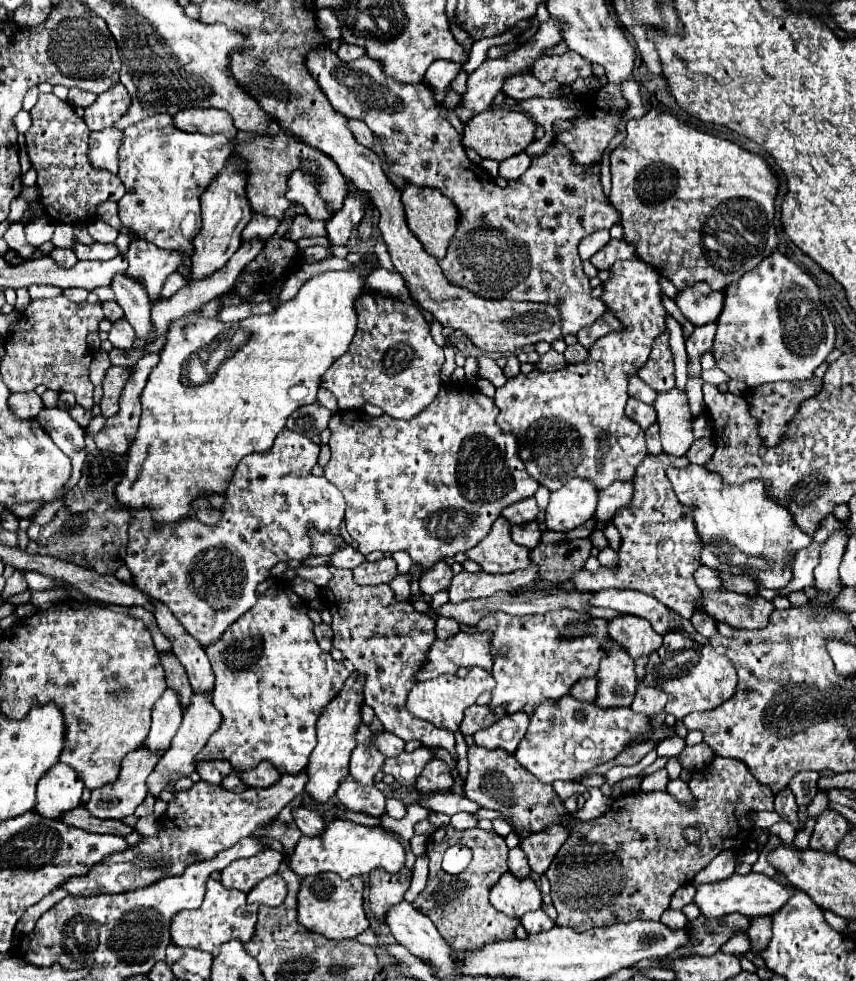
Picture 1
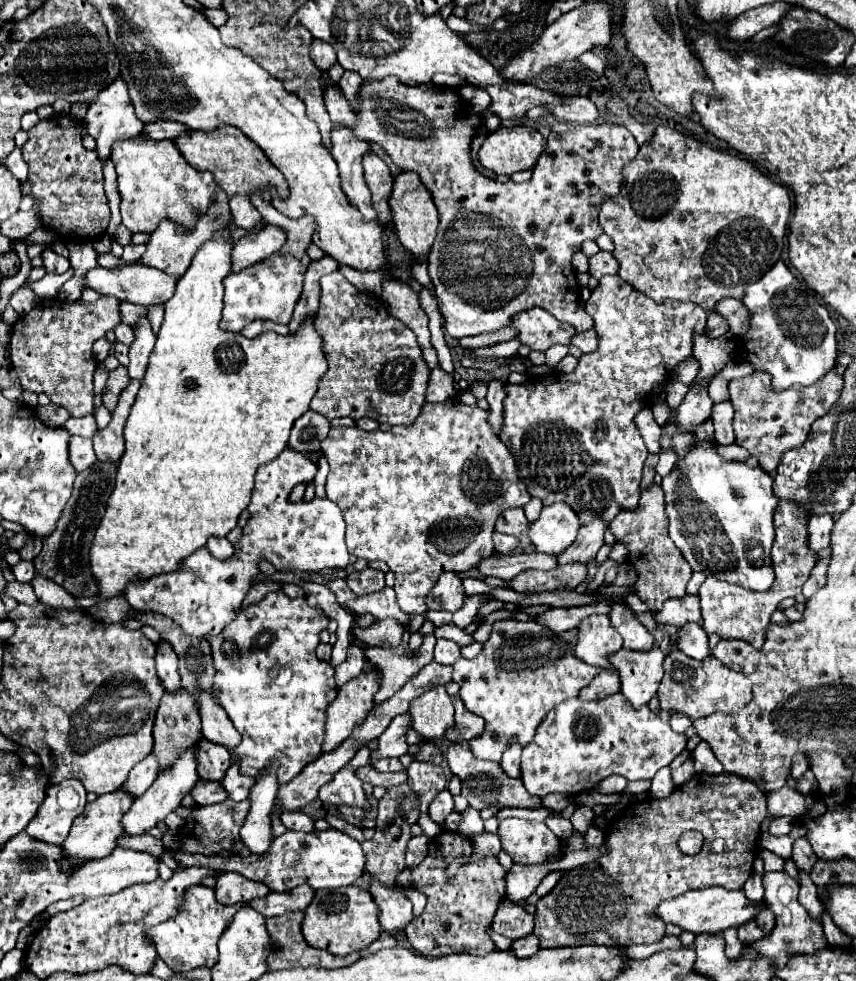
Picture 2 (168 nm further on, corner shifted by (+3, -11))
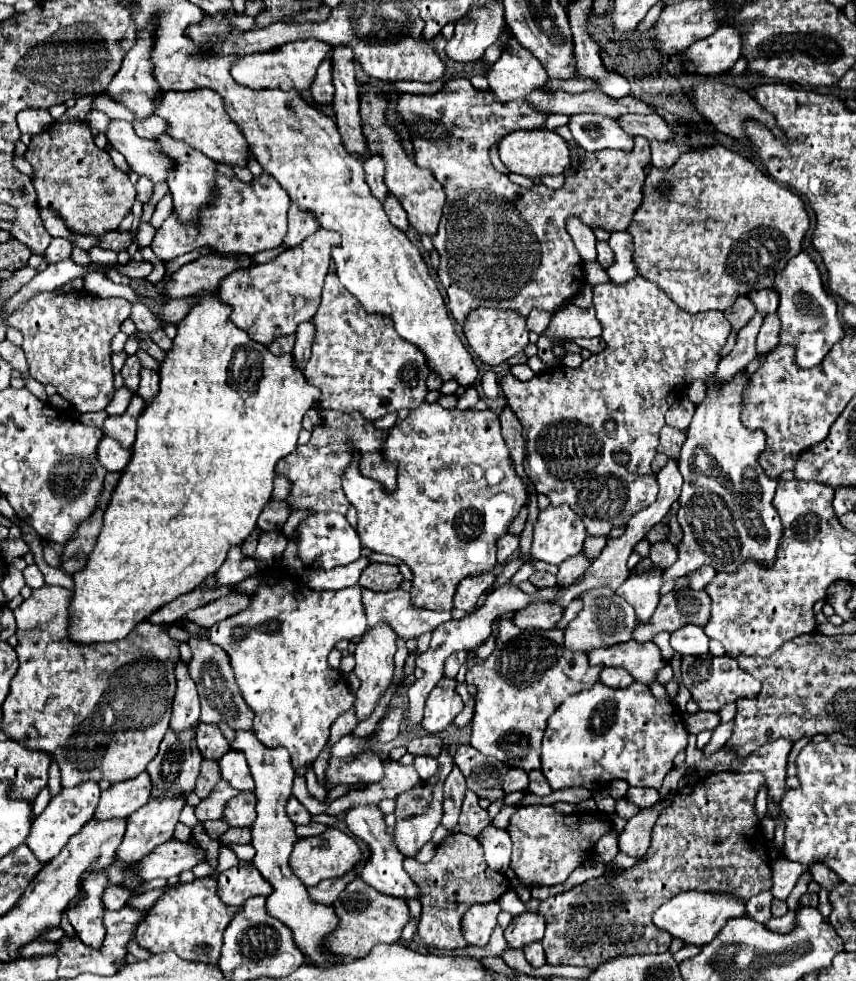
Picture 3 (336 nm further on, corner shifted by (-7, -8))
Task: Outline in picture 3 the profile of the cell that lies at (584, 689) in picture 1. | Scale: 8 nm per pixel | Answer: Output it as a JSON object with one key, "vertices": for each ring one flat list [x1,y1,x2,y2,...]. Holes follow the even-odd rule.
{"vertices":[[610,667,610,669,602,669,600,673,600,681,608,687,628,687,630,683,634,683,634,677,630,673,626,673,626,669,618,669,618,667]]}

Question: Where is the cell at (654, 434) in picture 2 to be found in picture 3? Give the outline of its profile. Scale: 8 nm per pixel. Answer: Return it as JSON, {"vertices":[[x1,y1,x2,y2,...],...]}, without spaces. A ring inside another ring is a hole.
{"vertices":[[664,427,660,431,660,445,658,445,658,453,666,453,670,459,678,459,682,441,686,439,686,435,674,427]]}

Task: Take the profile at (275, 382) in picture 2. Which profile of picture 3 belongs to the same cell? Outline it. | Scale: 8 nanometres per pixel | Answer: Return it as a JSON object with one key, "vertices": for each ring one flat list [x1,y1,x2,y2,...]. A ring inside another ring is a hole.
{"vertices":[[196,297,198,305,178,323,178,335,174,339,174,347,168,351,166,361,160,367,160,393,154,397,154,401,144,409,144,413,138,419,138,433,136,433,136,443,134,443,134,455,128,467,124,469,110,503,104,511,104,523,102,531,96,539,96,547,88,555,88,563,82,571,74,573,74,597,68,609,68,637,76,645,94,645,94,643,106,643,106,641,120,641,130,635,130,631,144,619,148,619,154,611,170,603,172,599,190,593,198,589,210,575,214,575,220,565,224,563,230,547,244,543,244,539,254,531,256,519,264,505,272,499,272,489,274,489,274,467,276,463,290,455,298,447,298,435,302,431,302,419,310,407,314,407,320,399,318,387,310,385,304,379,302,369,294,367,292,355,272,355,270,349,264,345,258,345,252,341,242,329,234,329,230,325,230,309,228,305,222,305,222,301,216,301,214,297]]}

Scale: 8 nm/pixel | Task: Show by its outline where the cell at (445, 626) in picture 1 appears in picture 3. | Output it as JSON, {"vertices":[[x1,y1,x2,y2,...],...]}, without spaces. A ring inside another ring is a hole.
{"vertices":[[462,651,462,653,456,653,454,657,450,657,450,659,446,661,446,665,444,665,444,677,456,679,456,675,458,675,458,669,460,669,460,667,462,667,462,663,466,661,466,657,468,657,468,653,466,653,466,651]]}

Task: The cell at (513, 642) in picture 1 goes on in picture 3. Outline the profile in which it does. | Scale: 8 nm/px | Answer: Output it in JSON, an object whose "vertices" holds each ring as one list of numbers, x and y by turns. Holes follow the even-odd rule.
{"vertices":[[510,619,500,621,496,649,494,653,480,665,474,665,466,673,466,683,476,685,476,711,470,721,472,737,470,745,478,749,482,755,492,755,502,761,508,769,524,769,526,773,540,769,540,745,546,729,546,721,550,715,562,705,562,701,574,693,590,689,594,681,598,681,602,669,590,667,586,661,586,653,568,651,562,643,556,643,554,631,538,631,538,629,518,629]]}

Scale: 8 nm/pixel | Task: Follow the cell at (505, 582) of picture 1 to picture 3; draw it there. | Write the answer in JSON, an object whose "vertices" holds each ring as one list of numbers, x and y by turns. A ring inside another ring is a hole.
{"vertices":[[362,589,362,601,366,607,368,625,380,621,390,623,390,627,402,639,418,639,422,633,434,631,442,621,450,621,448,611,424,611,410,603,410,595,404,589,394,589,388,593,370,593]]}

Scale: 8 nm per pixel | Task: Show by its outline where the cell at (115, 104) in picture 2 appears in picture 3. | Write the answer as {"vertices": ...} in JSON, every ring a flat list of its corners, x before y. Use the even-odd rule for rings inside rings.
{"vertices":[[152,23,138,31,140,41,136,41,134,47,126,53,120,71,116,73,116,77,108,85,108,97,114,99,116,103,128,107,136,115,136,121,142,121,142,119,146,119,146,117,150,117,154,113,154,101,152,99,158,97,158,93,160,93,160,85,158,85,156,77,152,75,154,73,154,63,152,63,154,43,150,39,154,37,154,31,156,31,156,27]]}

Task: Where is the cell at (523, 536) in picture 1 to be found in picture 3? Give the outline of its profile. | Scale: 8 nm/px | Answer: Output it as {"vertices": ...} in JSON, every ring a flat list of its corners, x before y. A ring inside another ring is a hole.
{"vertices":[[510,533,502,535,498,539,498,563,506,563,512,555,516,555,518,543,520,543,518,535,510,535]]}

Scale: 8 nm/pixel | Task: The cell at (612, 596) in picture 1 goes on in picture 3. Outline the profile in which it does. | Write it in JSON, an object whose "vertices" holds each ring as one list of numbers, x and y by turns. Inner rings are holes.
{"vertices":[[534,601,528,607,514,613,512,621,520,629,552,629,562,617,562,609,558,605,548,605]]}

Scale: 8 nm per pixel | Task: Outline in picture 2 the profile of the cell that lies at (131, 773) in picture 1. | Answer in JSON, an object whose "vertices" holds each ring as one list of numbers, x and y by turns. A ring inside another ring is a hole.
{"vertices":[[118,788,116,792,110,792,110,794,102,794,94,802,88,802,84,812,74,820,72,832,68,834,68,840,64,840,64,844,62,844,64,856,66,856,62,868,70,870,72,866,82,864,84,860,108,856,116,848,118,836,124,832,120,826,120,820,128,812,132,802,134,802,134,796,130,792,126,792,124,788]]}

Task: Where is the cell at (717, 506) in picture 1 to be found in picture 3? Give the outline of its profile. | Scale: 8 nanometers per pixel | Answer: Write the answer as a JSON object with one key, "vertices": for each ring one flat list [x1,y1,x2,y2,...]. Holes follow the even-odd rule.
{"vertices":[[742,369,720,389,712,389,696,407,678,457,684,477,678,523,684,539,678,547,680,559,664,571,664,581,690,575,698,565,710,565,716,571,734,571,746,559,764,565,774,563,782,537,782,523,772,505,778,481,770,481,758,465,758,453,766,445,764,431,750,429,740,419,742,395,748,381,750,375]]}

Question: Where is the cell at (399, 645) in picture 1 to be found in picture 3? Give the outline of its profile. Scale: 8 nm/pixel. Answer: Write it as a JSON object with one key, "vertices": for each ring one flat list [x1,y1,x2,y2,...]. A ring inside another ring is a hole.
{"vertices":[[468,791,465,794,458,823,462,827,462,833,472,835,472,837,478,837,482,833,482,829,486,829,492,823,490,817,488,817,488,811,478,805,478,795,476,793]]}

